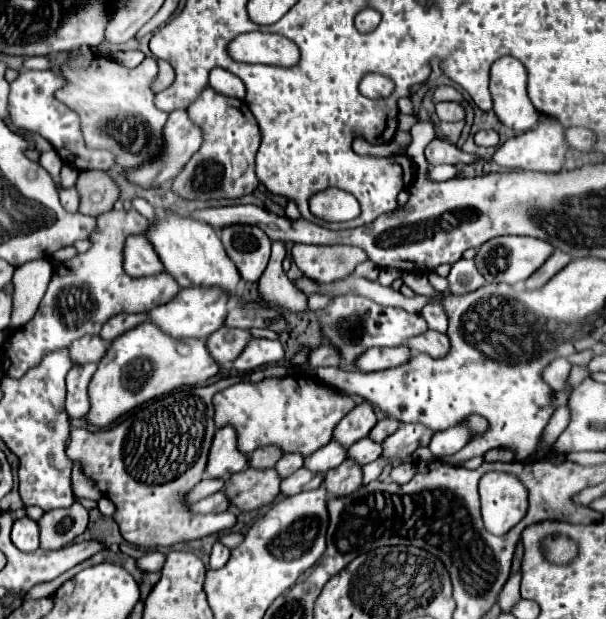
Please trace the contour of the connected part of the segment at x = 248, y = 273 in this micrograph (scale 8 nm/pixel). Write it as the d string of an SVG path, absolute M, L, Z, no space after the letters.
M227 226L221 230L221 242L227 250L227 254L231 256L231 260L235 262L241 278L245 282L257 282L269 262L269 254L271 254L271 240L267 238L267 234L263 230L259 230L257 226Z

